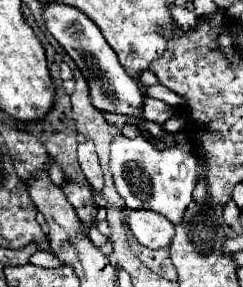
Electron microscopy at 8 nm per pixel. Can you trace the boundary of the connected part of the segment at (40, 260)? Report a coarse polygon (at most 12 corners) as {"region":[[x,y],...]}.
{"region":[[37,250],[31,258],[31,264],[57,268],[63,266],[53,252]]}

